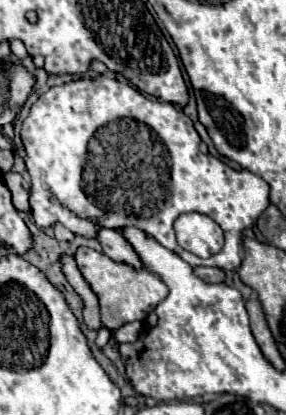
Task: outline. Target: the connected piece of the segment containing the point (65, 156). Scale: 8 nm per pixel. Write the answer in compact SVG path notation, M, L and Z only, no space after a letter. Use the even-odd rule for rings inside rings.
M107 76L81 78L63 86L49 88L31 106L31 112L21 128L21 140L27 152L25 158L27 172L31 176L31 192L29 192L31 214L39 228L55 226L59 222L77 236L97 238L97 232L101 228L123 230L135 226L143 230L147 236L151 236L155 242L165 246L167 250L175 252L191 266L217 266L229 272L241 266L239 250L241 250L243 230L255 226L257 218L269 206L269 184L263 178L247 170L237 172L219 158L211 154L203 154L199 150L201 138L187 114L183 114L169 102L149 100L139 90L115 78L107 78ZM183 212L201 212L205 216L211 216L223 228L225 244L221 252L203 260L177 246L173 222Z

